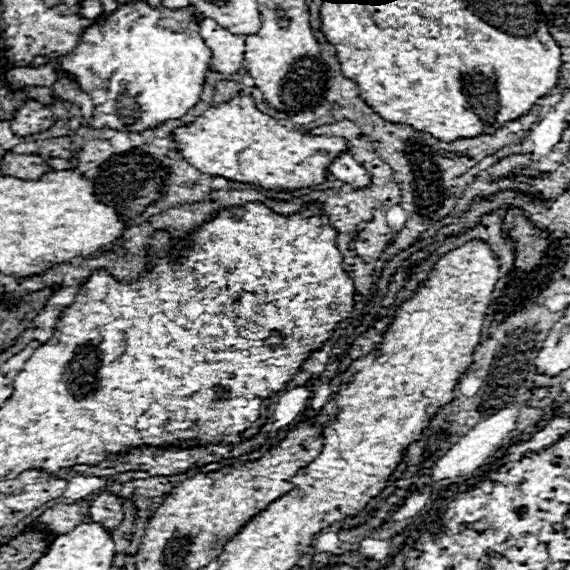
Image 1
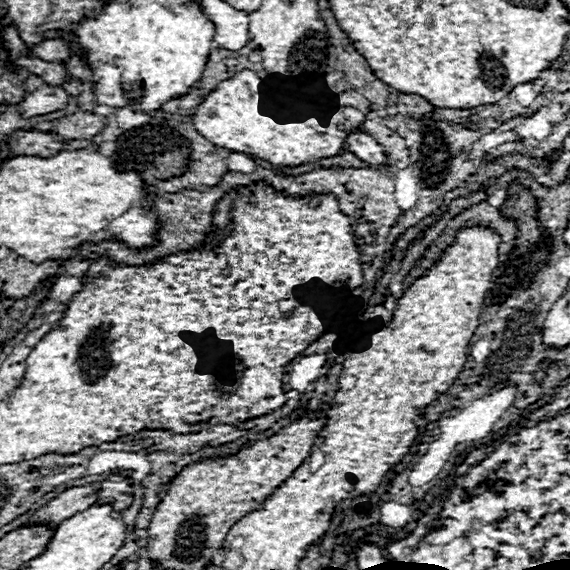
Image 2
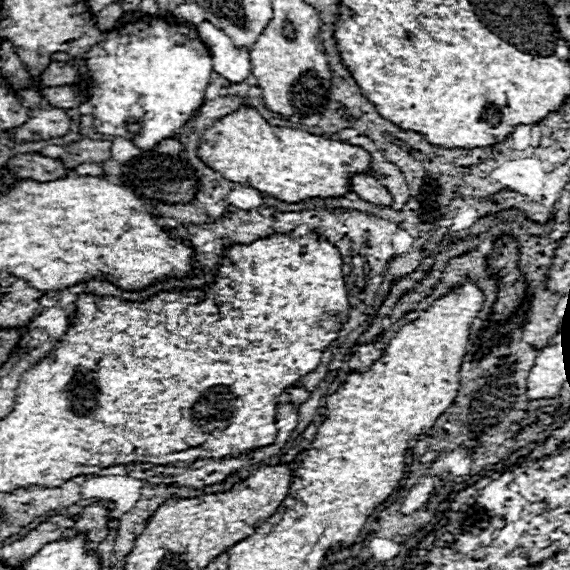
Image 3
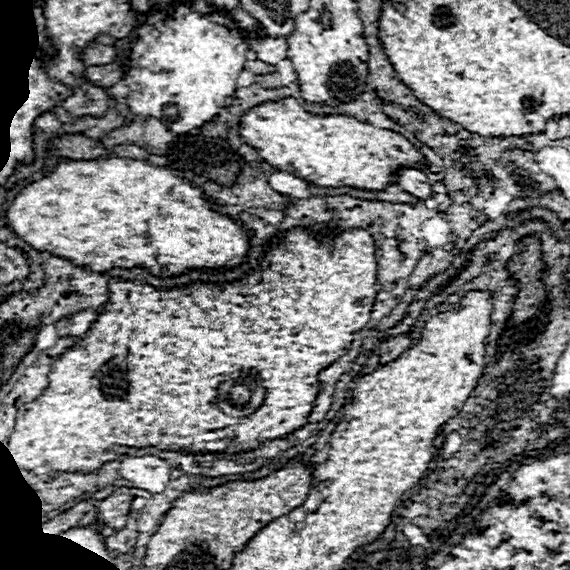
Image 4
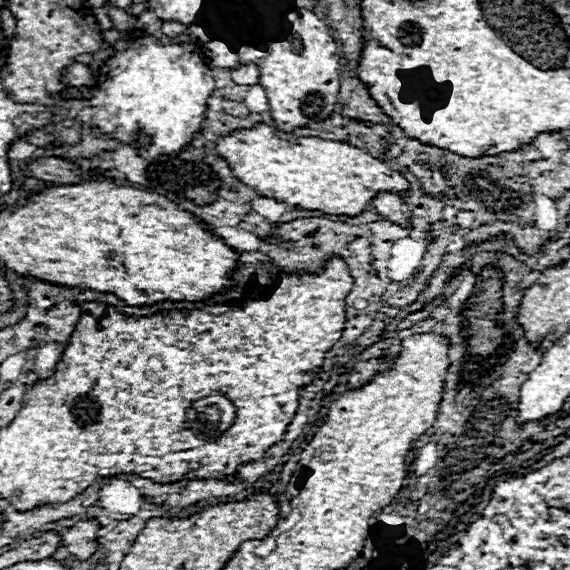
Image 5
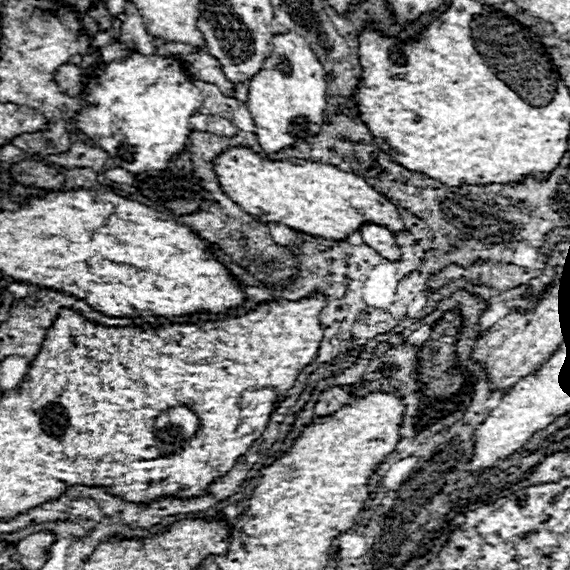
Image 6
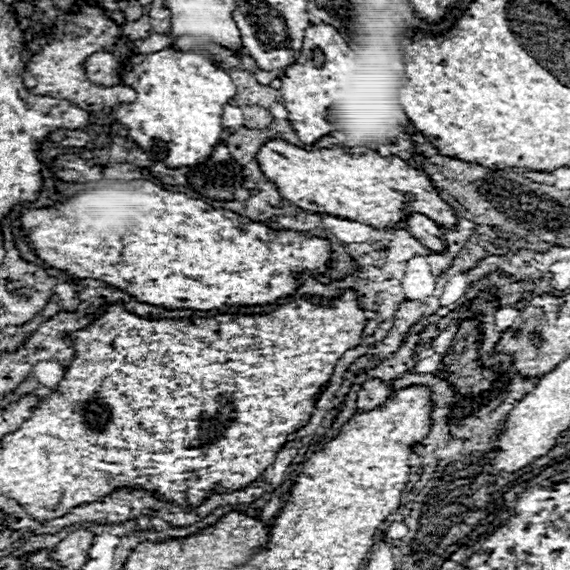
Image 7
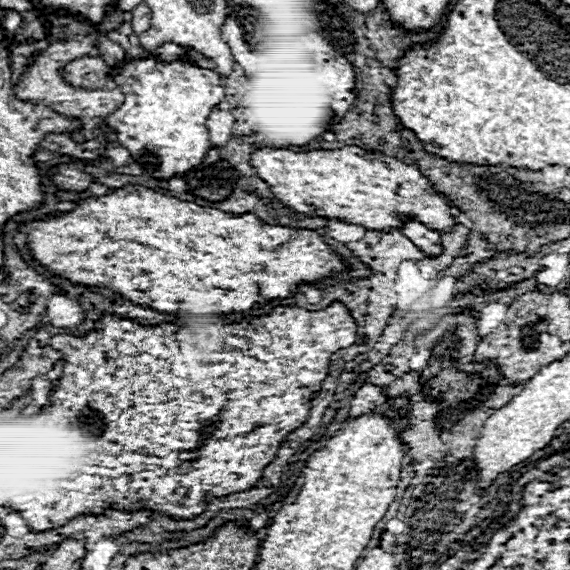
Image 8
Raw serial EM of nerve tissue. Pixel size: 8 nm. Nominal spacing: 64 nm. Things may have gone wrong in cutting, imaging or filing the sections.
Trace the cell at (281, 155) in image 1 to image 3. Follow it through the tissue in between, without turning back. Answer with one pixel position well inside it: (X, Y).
(291, 166)

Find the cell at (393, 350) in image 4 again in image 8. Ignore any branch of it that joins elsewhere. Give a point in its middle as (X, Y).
(369, 398)

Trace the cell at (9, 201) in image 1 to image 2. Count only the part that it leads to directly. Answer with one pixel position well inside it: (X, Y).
(41, 208)

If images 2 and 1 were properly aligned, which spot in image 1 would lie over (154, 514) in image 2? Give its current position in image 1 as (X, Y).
(138, 540)

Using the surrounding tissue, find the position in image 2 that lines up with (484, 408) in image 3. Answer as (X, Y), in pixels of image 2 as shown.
(496, 371)

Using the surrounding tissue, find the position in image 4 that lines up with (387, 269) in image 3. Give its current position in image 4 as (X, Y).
(418, 252)

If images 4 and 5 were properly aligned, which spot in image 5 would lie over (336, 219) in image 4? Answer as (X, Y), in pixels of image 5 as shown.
(305, 237)

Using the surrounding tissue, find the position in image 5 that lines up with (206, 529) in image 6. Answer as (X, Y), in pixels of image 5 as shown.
(246, 517)

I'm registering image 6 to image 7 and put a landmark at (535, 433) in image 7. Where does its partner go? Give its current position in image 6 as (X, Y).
(494, 455)

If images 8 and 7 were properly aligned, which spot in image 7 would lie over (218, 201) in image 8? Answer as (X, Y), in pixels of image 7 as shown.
(230, 200)

